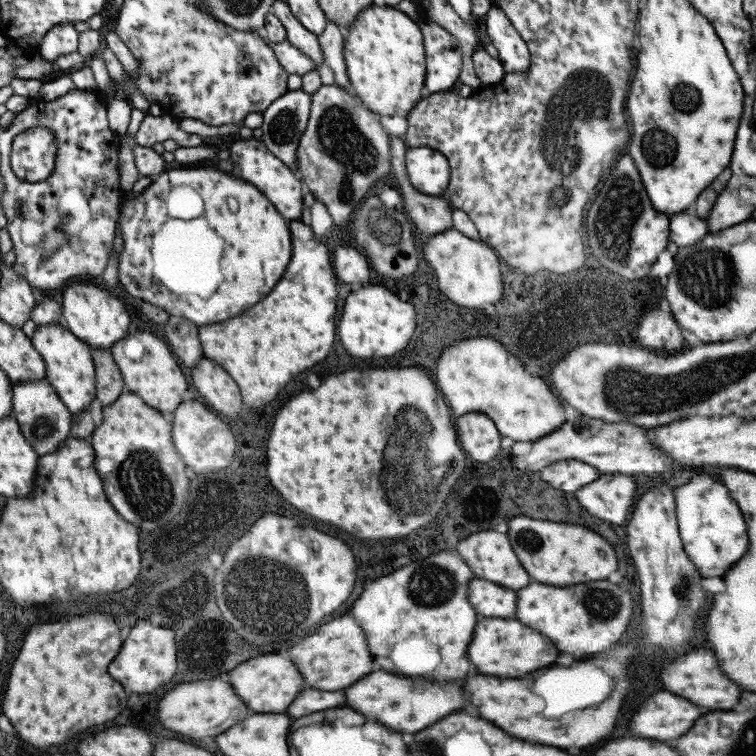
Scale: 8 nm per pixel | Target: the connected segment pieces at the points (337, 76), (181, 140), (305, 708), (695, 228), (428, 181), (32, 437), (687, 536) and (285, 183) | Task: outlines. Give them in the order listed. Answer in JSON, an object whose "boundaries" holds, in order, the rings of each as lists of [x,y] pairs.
{"boundaries":[[[[327,21],[326,30],[320,35],[316,35],[316,37],[323,62],[333,72],[334,84],[351,92],[342,53],[342,44],[345,37],[344,32],[336,24]]],[[[170,113],[152,116],[145,114],[134,135],[136,145],[151,147],[163,140],[174,140],[179,146],[191,148],[204,144],[197,134],[187,134],[179,129],[178,122],[172,119]]],[[[307,688],[307,690],[301,690],[299,694],[294,696],[294,699],[287,707],[287,710],[284,710],[284,713],[287,716],[291,716],[291,720],[293,720],[293,718],[305,716],[305,714],[311,714],[311,712],[335,708],[341,702],[345,702],[343,690],[337,690],[337,692],[319,692],[319,690]]],[[[692,209],[669,215],[668,240],[677,245],[691,246],[708,233],[706,219],[693,214]]],[[[427,147],[407,148],[404,152],[409,184],[420,193],[437,196],[445,190],[449,166],[445,157]]],[[[45,378],[12,383],[12,408],[13,418],[19,424],[19,432],[38,456],[55,452],[59,443],[70,434],[72,414],[65,408]]],[[[707,474],[693,475],[685,484],[672,492],[675,503],[678,535],[684,545],[687,558],[695,565],[702,577],[722,577],[733,563],[737,563],[747,550],[746,522],[742,512],[729,496],[727,488],[715,476]]],[[[241,139],[235,141],[228,150],[228,159],[232,162],[233,176],[239,176],[241,180],[247,180],[249,184],[255,184],[267,197],[267,200],[276,208],[276,211],[287,220],[300,218],[302,209],[301,180],[295,176],[288,166],[285,166],[278,158],[275,158],[260,139]]]]}

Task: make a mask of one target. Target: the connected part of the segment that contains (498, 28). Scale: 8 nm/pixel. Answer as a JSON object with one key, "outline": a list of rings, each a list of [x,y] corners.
{"outline":[[[491,6],[484,16],[486,34],[497,50],[504,72],[526,71],[530,61],[528,48],[503,11]]]}

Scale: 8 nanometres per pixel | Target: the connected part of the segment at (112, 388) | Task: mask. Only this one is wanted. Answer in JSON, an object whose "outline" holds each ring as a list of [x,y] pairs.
{"outline":[[[91,350],[94,365],[94,389],[96,399],[102,405],[113,403],[125,391],[124,382],[114,364],[110,350]]]}

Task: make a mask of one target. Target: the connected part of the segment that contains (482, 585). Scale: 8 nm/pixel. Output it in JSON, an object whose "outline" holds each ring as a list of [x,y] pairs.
{"outline":[[[473,578],[468,580],[466,593],[469,604],[480,618],[485,616],[513,618],[516,602],[514,590]]]}

